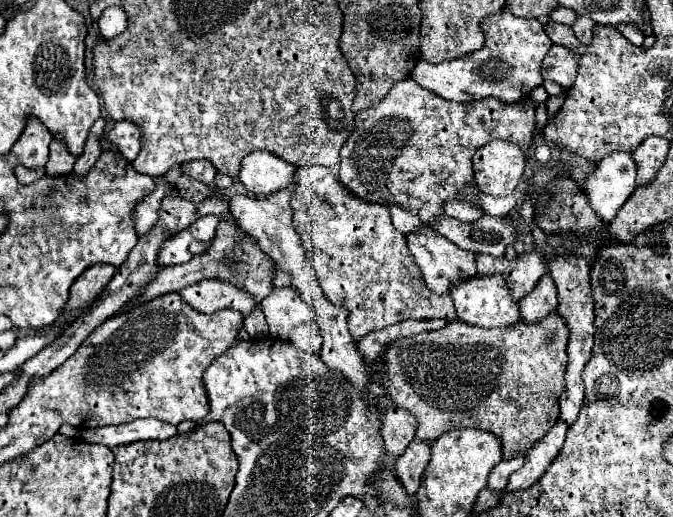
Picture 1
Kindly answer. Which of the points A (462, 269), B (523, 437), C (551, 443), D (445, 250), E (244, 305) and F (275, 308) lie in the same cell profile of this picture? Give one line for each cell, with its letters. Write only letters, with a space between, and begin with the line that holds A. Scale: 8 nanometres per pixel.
A D
B
C
E
F

